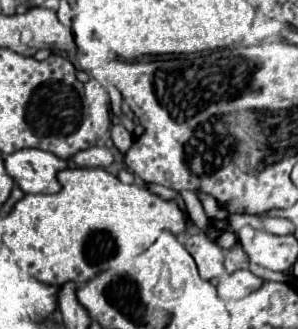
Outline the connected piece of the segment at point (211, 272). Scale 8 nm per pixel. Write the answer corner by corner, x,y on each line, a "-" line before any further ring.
195,232
195,234
187,236
183,244
185,244
187,252
193,256
201,278
213,280
213,278
221,278
225,274
225,268
223,268
225,252
213,240
209,240
209,236
205,232

